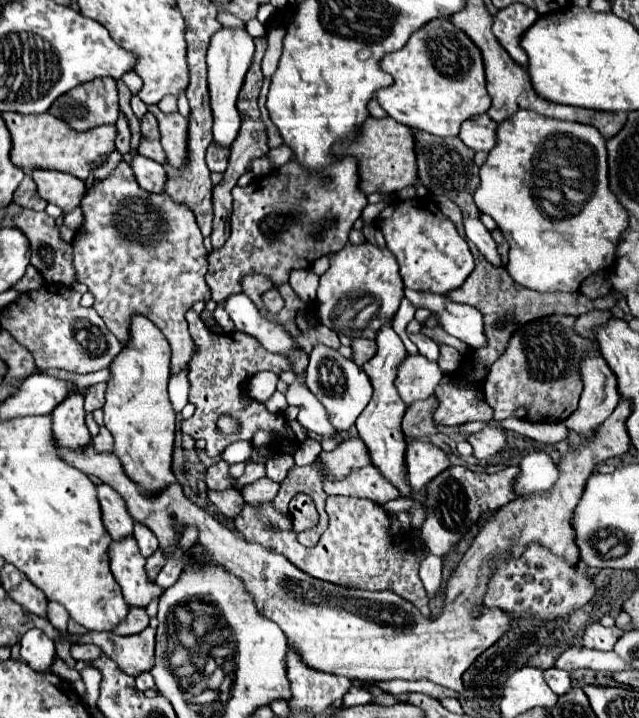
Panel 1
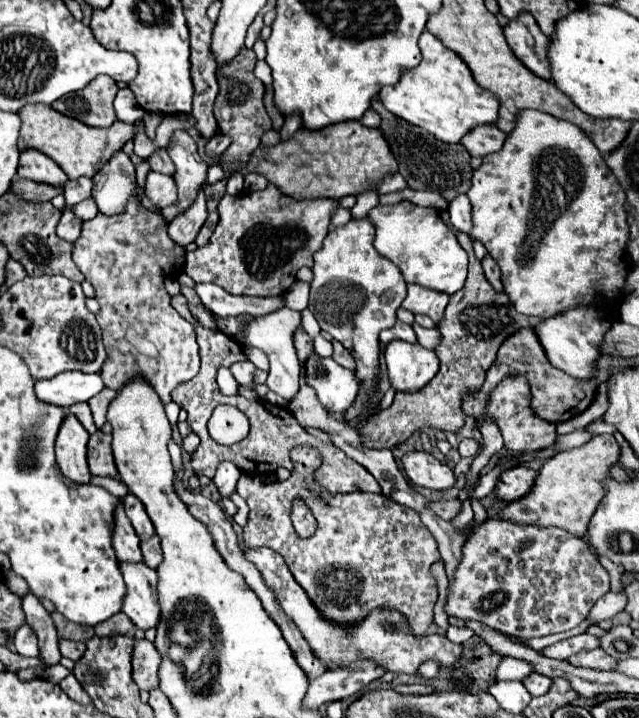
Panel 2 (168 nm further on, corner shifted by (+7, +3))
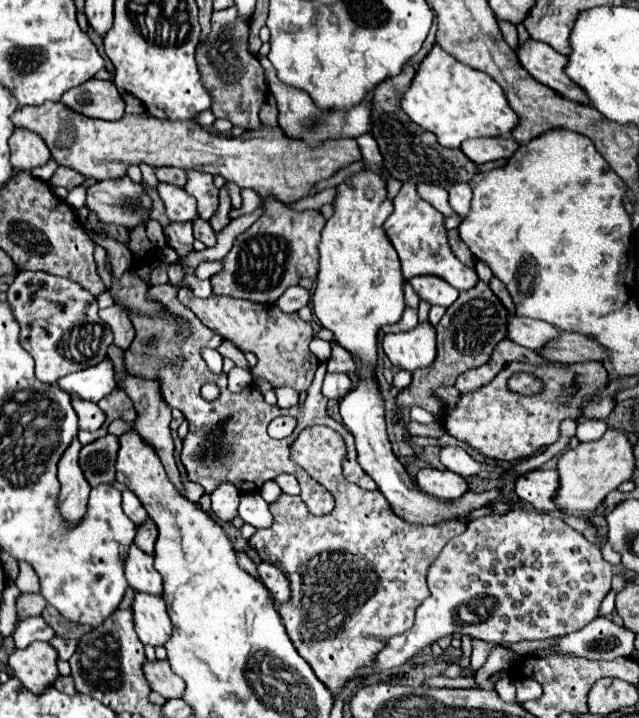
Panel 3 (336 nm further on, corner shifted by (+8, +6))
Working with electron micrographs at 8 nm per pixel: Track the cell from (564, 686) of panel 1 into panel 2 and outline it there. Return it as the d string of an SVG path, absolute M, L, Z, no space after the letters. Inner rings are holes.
M530 673L524 681L526 689L534 695L534 697L540 697L540 695L546 695L550 691L550 685L552 685L552 679L548 679L546 675L540 675L540 673Z

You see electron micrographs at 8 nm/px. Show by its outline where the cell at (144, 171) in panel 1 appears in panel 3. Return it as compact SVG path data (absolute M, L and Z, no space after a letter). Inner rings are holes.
M159 184L157 192L165 204L165 210L171 222L193 222L199 218L195 198L189 196L183 188L177 188L171 184Z

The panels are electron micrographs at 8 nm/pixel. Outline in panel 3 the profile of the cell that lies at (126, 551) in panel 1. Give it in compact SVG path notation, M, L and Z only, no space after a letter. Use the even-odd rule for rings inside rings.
M135 592L133 618L135 618L135 630L143 644L157 648L157 646L165 646L165 642L171 638L173 626L163 598Z

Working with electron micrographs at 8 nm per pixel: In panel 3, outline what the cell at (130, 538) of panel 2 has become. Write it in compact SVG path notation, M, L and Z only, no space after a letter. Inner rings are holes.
M131 544L129 556L125 560L125 578L135 592L157 596L163 594L163 578L153 568L153 556L137 550L135 544Z

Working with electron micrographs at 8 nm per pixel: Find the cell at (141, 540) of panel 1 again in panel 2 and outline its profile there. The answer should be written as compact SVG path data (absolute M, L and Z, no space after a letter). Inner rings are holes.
M128 493L128 495L124 497L124 509L126 509L126 515L128 515L132 527L136 529L140 541L148 541L156 531L154 531L154 527L152 527L150 517L146 515L144 505L142 505L132 493Z

